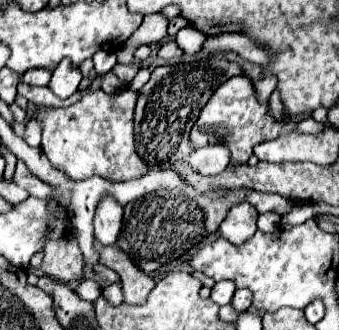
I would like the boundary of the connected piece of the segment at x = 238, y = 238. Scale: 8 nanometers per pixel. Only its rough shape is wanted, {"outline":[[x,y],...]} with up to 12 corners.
{"outline":[[251,203],[231,207],[219,233],[243,245],[257,231],[257,211]]}

